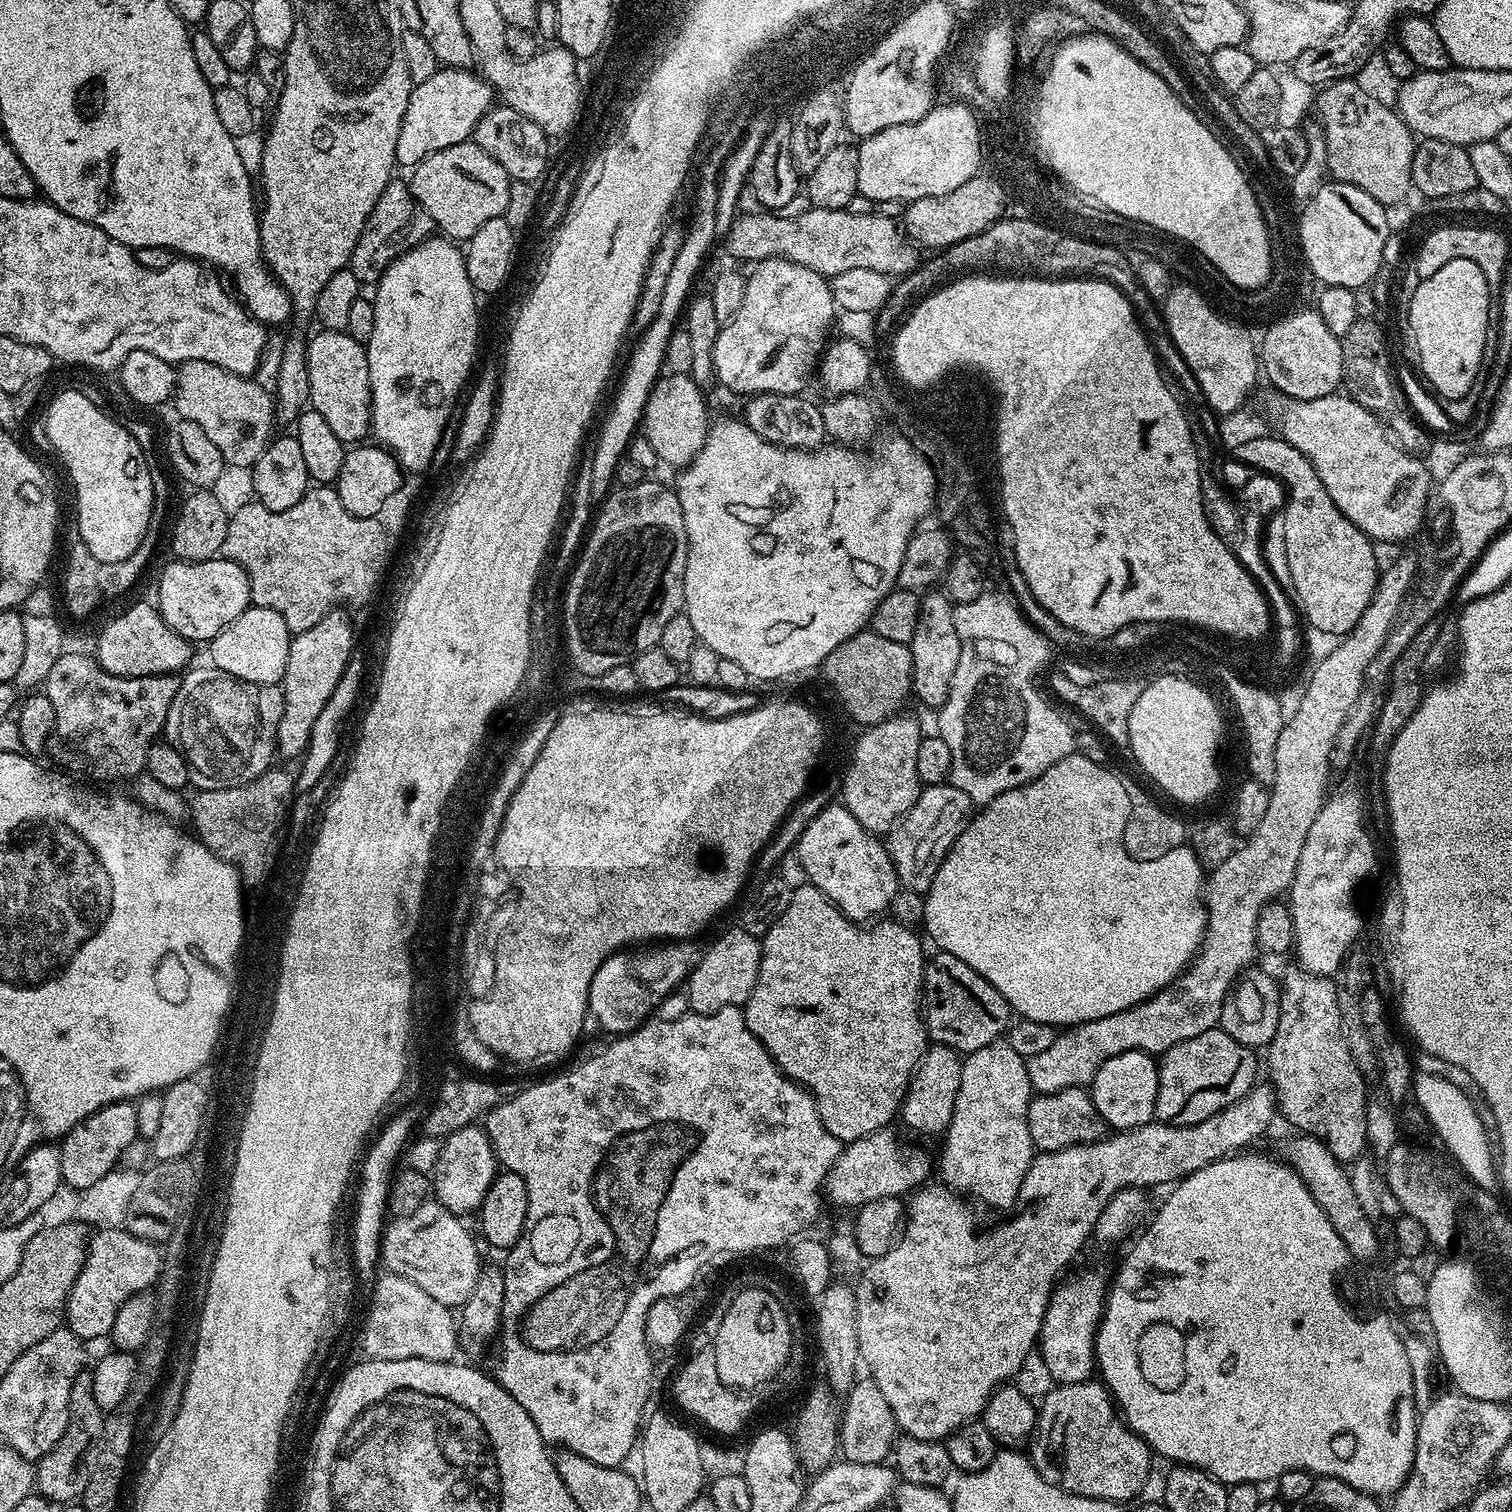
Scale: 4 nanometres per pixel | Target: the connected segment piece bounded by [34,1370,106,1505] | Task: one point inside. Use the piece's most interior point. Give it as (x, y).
(56, 1479)

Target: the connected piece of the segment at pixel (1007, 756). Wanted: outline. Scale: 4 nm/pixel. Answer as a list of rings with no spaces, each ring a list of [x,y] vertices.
[[[986,590],[981,596],[974,598],[974,602],[956,604],[952,609],[952,613],[954,614],[954,630],[958,630],[958,638],[962,640],[962,654],[958,658],[958,666],[954,670],[954,678],[950,682],[950,694],[946,698],[944,705],[938,710],[938,716],[940,716],[938,735],[946,742],[946,746],[950,746],[951,774],[948,779],[949,783],[958,787],[963,793],[968,794],[972,799],[973,805],[983,806],[989,804],[994,798],[998,798],[1006,790],[1014,790],[1030,783],[1046,770],[1050,770],[1050,766],[1054,766],[1054,762],[1073,755],[1072,738],[1074,728],[1064,721],[1064,716],[1058,709],[1051,708],[1044,701],[1043,694],[1036,689],[1036,684],[1032,681],[1036,676],[1036,671],[1048,660],[1050,644],[1045,640],[1043,634],[1031,624],[1021,611],[1020,605],[1016,603],[1007,591],[992,592],[992,590]]]

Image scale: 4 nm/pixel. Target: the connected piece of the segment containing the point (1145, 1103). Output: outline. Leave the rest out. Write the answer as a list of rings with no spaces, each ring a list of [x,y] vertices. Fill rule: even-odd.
[[[1123,1052],[1110,1056],[1094,1074],[1090,1095],[1098,1114],[1112,1130],[1127,1130],[1153,1123],[1156,1115],[1160,1069],[1146,1052]]]

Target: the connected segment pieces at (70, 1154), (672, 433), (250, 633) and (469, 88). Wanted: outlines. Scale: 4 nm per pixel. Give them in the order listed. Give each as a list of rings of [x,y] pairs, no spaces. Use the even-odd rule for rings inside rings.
[[[119,1100],[90,1114],[80,1124],[75,1124],[59,1141],[62,1170],[60,1179],[74,1188],[88,1188],[106,1178],[121,1162],[124,1151],[138,1140],[138,1114],[135,1103]]]
[[[664,374],[656,381],[644,407],[642,434],[654,446],[660,464],[673,464],[676,470],[692,463],[708,437],[710,419],[705,393],[688,374]]]
[[[250,606],[242,614],[238,614],[238,618],[234,618],[234,622],[227,624],[210,642],[210,648],[212,648],[211,667],[228,672],[234,678],[246,682],[280,684],[284,679],[292,637],[293,633],[288,631],[286,622],[282,622],[282,614],[278,614],[278,610],[266,610],[265,608]]]
[[[441,67],[426,82],[415,85],[408,109],[398,130],[396,163],[411,170],[430,154],[446,150],[446,146],[465,143],[478,122],[494,104],[494,89],[487,80],[462,68]]]

